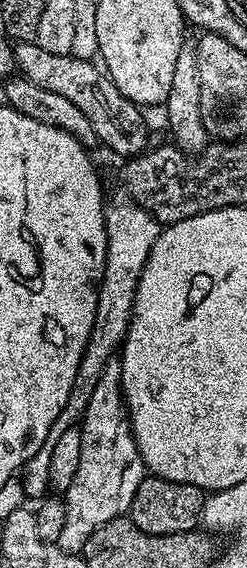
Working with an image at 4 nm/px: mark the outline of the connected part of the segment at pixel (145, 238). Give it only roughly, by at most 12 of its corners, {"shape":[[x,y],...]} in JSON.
{"shape":[[128,200],[106,205],[107,256],[77,379],[19,477],[50,493],[51,450],[80,423],[129,331],[135,288],[162,223]]}

